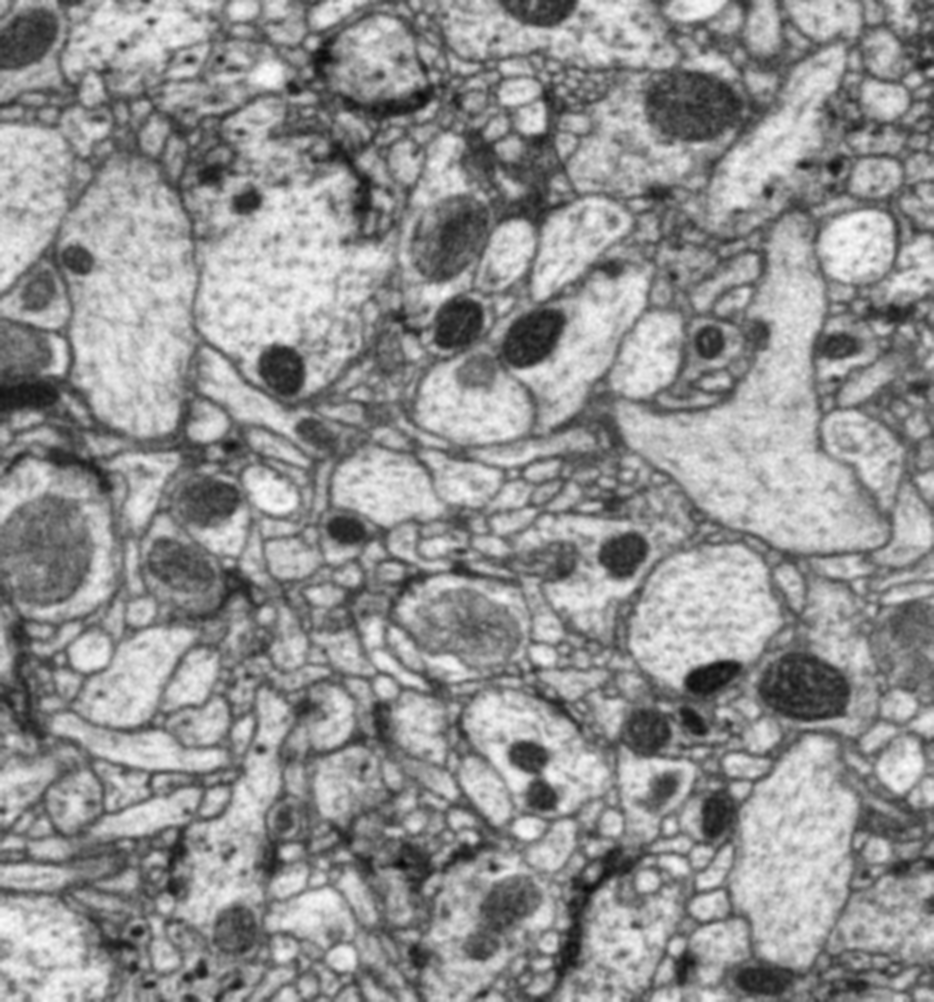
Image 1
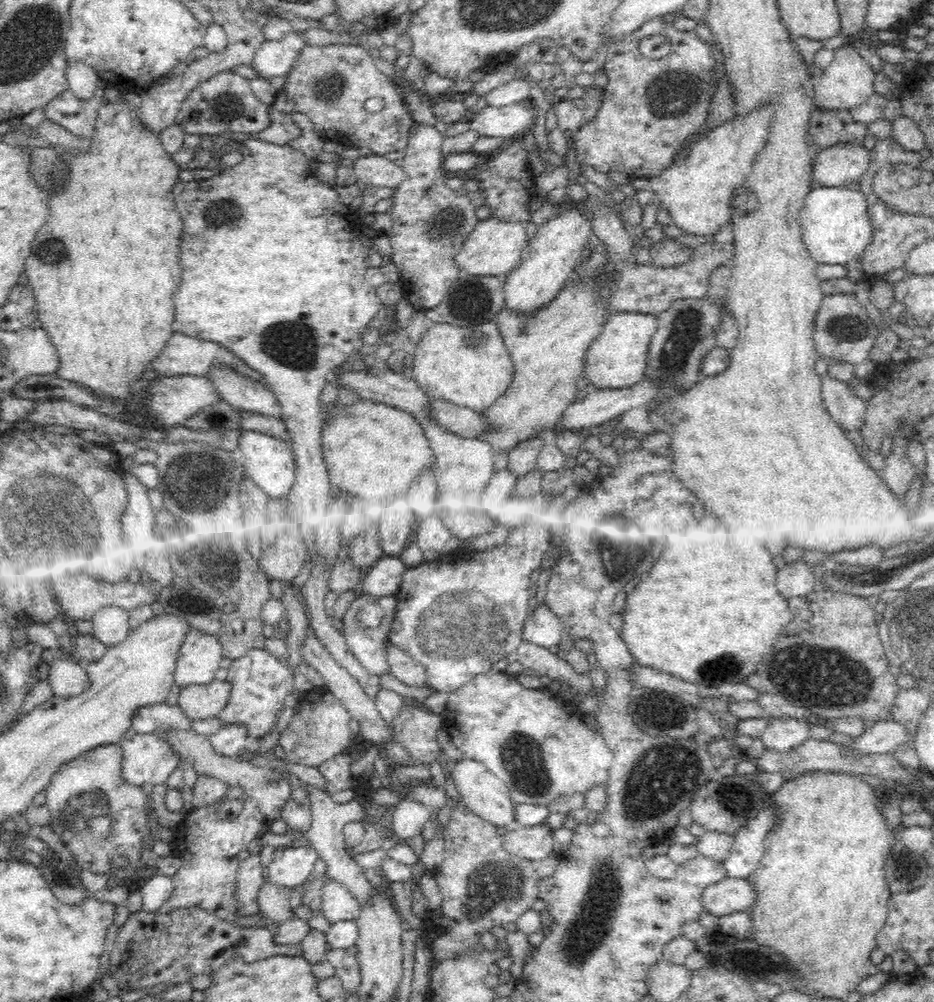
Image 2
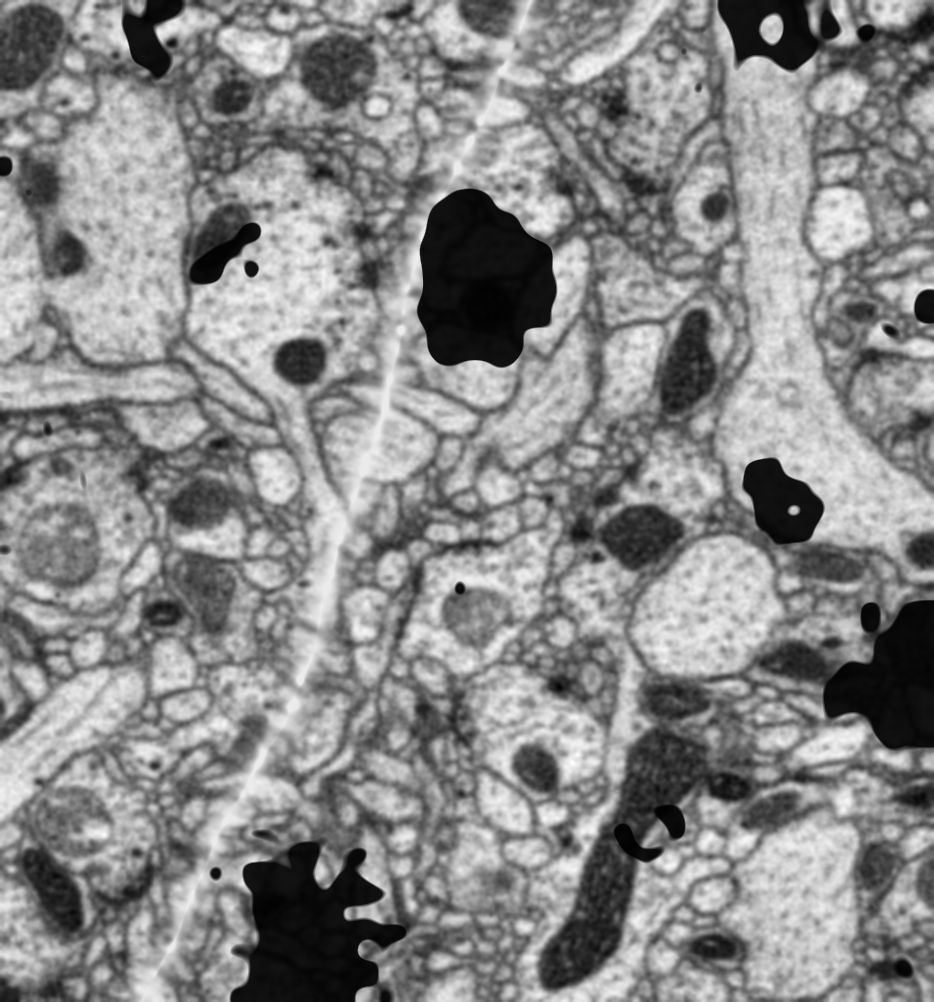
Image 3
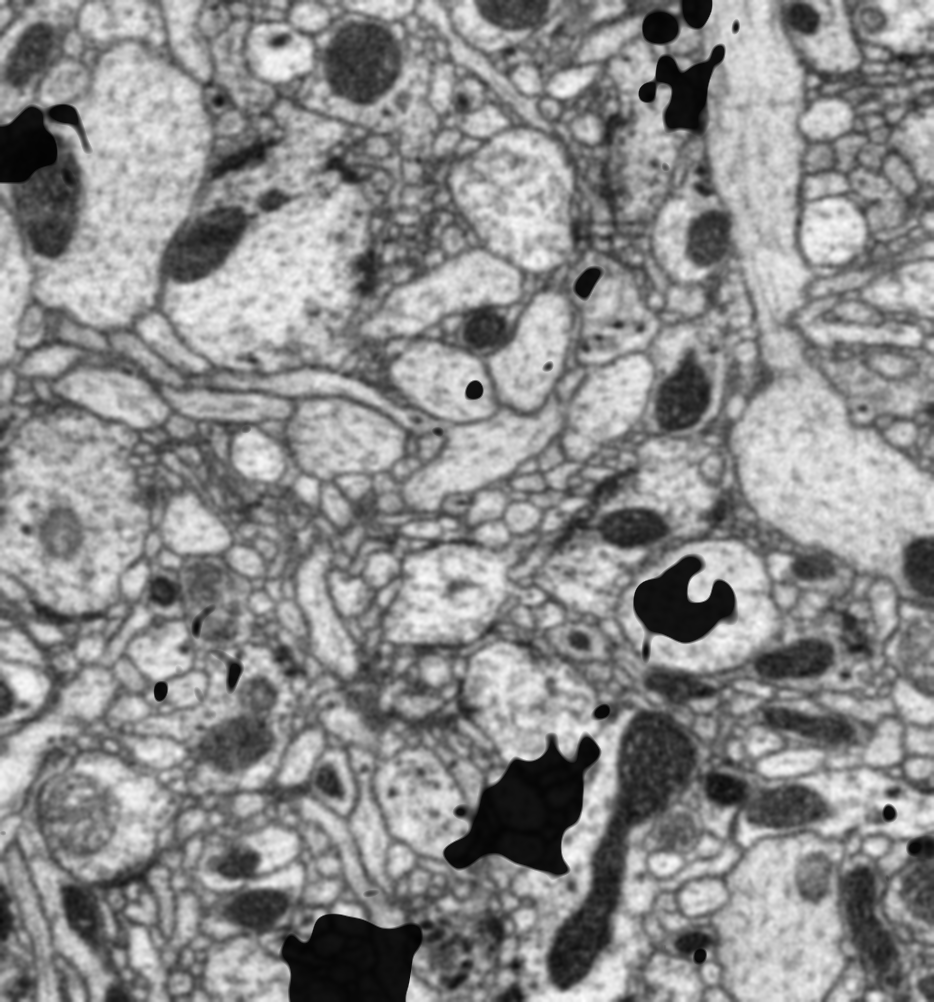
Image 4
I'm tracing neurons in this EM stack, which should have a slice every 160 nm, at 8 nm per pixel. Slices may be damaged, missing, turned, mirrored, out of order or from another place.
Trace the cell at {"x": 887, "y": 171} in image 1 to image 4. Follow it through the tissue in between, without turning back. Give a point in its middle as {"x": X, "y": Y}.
{"x": 830, "y": 183}

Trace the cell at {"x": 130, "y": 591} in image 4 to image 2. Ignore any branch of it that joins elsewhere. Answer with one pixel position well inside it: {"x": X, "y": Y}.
{"x": 139, "y": 516}

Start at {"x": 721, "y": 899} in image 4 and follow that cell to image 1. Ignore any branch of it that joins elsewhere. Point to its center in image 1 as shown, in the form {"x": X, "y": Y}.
{"x": 712, "y": 906}

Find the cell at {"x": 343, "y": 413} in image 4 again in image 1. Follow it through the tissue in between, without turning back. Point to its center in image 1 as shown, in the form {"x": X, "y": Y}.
{"x": 388, "y": 487}

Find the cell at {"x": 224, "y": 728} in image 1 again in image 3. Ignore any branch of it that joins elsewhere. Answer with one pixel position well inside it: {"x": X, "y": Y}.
{"x": 183, "y": 707}

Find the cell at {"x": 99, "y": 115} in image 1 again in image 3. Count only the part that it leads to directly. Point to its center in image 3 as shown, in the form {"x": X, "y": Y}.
{"x": 73, "y": 98}

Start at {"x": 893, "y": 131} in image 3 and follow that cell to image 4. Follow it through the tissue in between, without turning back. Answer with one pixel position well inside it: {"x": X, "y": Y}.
{"x": 897, "y": 170}

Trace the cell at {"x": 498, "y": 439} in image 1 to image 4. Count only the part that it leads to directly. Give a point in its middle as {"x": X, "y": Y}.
{"x": 443, "y": 381}

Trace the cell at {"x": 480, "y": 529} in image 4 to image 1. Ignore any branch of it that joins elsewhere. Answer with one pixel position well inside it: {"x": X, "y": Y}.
{"x": 516, "y": 494}

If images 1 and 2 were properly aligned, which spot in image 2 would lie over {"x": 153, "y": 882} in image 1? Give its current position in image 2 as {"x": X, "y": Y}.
{"x": 146, "y": 860}

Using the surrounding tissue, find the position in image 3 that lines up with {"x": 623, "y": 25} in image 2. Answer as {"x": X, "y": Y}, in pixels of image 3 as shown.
{"x": 632, "y": 30}

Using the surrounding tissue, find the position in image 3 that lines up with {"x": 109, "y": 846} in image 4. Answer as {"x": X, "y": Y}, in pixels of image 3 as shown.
{"x": 108, "y": 861}

